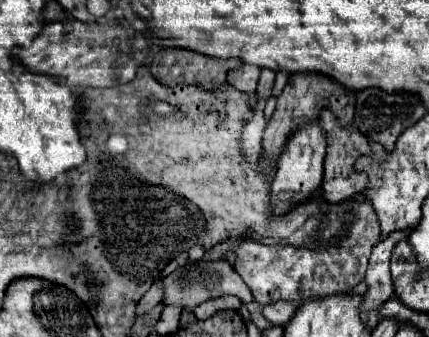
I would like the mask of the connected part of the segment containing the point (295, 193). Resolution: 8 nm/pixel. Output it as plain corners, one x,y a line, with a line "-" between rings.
318,119
300,125
284,145
284,151
278,159
278,169
272,181
272,205
276,213
284,213
290,205
308,199
312,193
320,189
322,183
322,163
326,153
326,135
318,123

